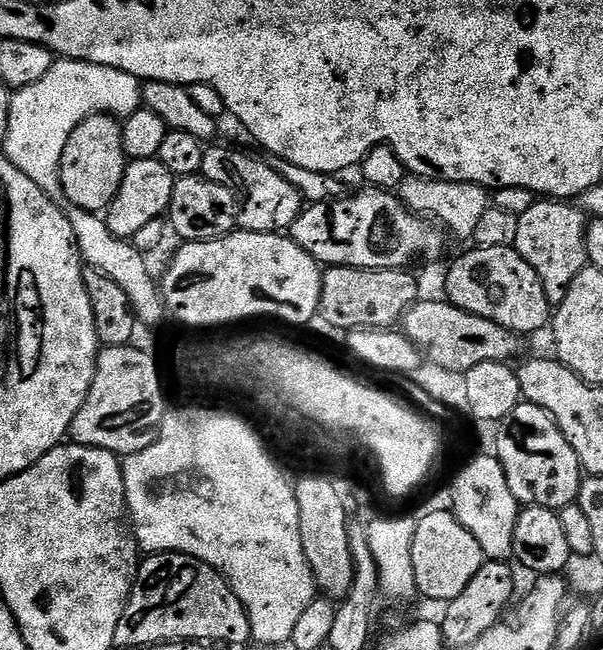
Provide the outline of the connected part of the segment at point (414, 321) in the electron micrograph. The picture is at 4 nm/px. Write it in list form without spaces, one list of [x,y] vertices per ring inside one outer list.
[[[417,299],[408,309],[402,321],[402,331],[415,348],[420,349],[423,359],[445,370],[469,372],[482,362],[507,364],[515,361],[520,352],[521,333],[511,332],[486,318],[478,318],[463,312],[452,304],[440,300]]]

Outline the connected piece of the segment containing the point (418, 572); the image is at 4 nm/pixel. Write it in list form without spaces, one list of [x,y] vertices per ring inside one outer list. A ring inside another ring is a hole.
[[[451,512],[422,518],[414,532],[412,548],[416,590],[428,600],[447,602],[458,598],[486,562],[482,546],[478,546],[474,534],[470,534],[470,530],[466,530],[466,526],[462,526]]]

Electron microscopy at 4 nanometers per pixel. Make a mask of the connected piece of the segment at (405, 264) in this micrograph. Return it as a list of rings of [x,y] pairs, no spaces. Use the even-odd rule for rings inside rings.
[[[365,187],[363,191],[327,204],[308,204],[292,223],[292,241],[313,256],[317,264],[334,268],[408,270],[415,260],[436,260],[443,254],[445,233],[439,227],[431,228],[427,219],[409,211],[399,195],[378,188]]]

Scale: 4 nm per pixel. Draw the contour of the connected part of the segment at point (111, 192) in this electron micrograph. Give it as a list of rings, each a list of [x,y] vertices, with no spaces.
[[[107,114],[87,116],[70,134],[66,150],[62,150],[60,181],[65,201],[73,208],[103,213],[112,205],[118,186],[122,186],[125,163],[121,121]]]

